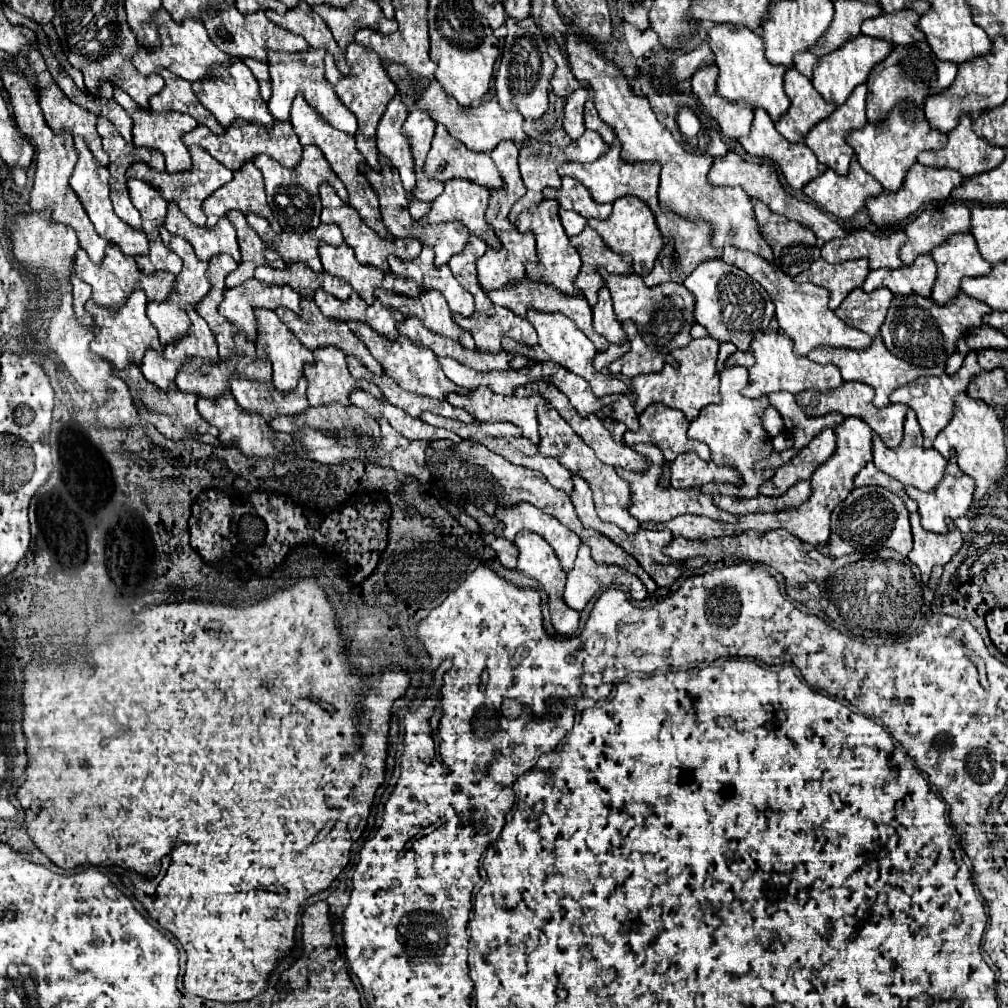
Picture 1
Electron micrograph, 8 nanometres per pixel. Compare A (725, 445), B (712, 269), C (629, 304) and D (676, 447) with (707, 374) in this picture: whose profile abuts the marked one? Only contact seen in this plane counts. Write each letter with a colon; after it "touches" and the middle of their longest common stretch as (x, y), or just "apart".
A: touches (711, 403)
B: touches (714, 338)
C: touches (681, 347)
D: touches (668, 407)

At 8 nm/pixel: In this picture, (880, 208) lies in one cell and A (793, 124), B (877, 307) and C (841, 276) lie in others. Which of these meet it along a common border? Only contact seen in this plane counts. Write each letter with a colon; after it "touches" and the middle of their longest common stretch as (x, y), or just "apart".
A: apart
B: apart
C: apart

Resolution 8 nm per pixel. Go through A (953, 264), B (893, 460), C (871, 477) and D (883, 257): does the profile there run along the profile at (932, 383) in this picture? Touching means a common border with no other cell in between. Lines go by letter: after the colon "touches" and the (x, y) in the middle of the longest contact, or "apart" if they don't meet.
A: apart
B: touches (920, 429)
C: apart
D: apart

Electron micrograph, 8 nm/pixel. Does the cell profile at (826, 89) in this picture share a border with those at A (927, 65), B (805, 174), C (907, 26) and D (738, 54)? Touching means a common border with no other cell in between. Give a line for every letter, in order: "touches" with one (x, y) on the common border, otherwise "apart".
A: touches (879, 63)
B: apart
C: touches (877, 38)
D: apart

